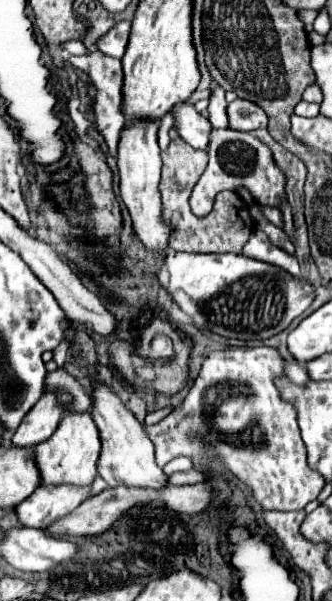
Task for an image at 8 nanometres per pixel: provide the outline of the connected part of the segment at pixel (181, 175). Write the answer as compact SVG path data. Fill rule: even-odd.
M182 137L172 139L168 149L162 151L162 181L160 181L160 193L164 205L162 217L174 229L170 249L188 253L242 253L242 247L246 245L250 233L254 231L254 223L248 211L239 211L245 203L237 193L228 190L220 192L213 207L217 211L212 211L206 217L196 217L190 211L188 199L200 175L204 173L206 163L208 155L202 151L194 151L194 147L190 147Z

